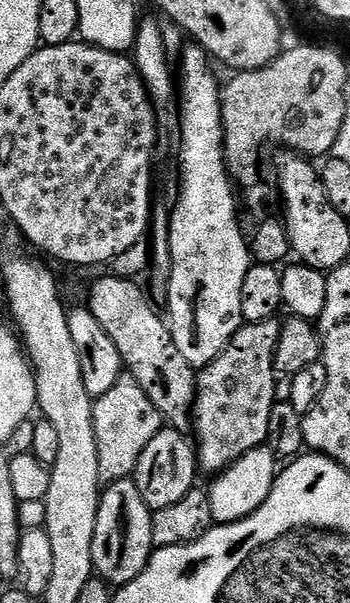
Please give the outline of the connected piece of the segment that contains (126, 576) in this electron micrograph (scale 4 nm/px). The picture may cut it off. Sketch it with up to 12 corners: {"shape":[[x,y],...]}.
{"shape":[[135,480],[100,494],[94,569],[129,585],[154,552]]}

